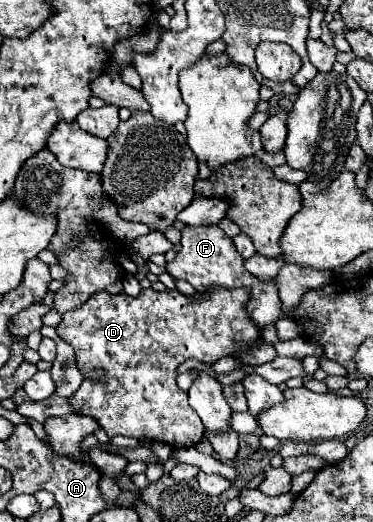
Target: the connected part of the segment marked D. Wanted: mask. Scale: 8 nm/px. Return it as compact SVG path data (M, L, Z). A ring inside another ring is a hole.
M143 289L137 297L129 297L125 293L91 295L77 309L63 313L61 323L55 327L57 335L73 347L77 369L83 375L83 383L69 397L69 403L75 407L77 413L95 417L109 437L145 437L151 441L161 441L173 449L195 447L203 439L205 427L197 413L187 405L187 393L181 391L175 383L177 367L187 359L197 359L211 365L219 357L231 355L235 341L251 345L261 337L261 333L257 333L257 325L253 325L253 321L249 321L245 313L247 293L249 289L213 289L205 295L195 293L193 297L187 297L179 291L157 293L153 289ZM97 369L105 373L103 379L89 379L89 375Z

